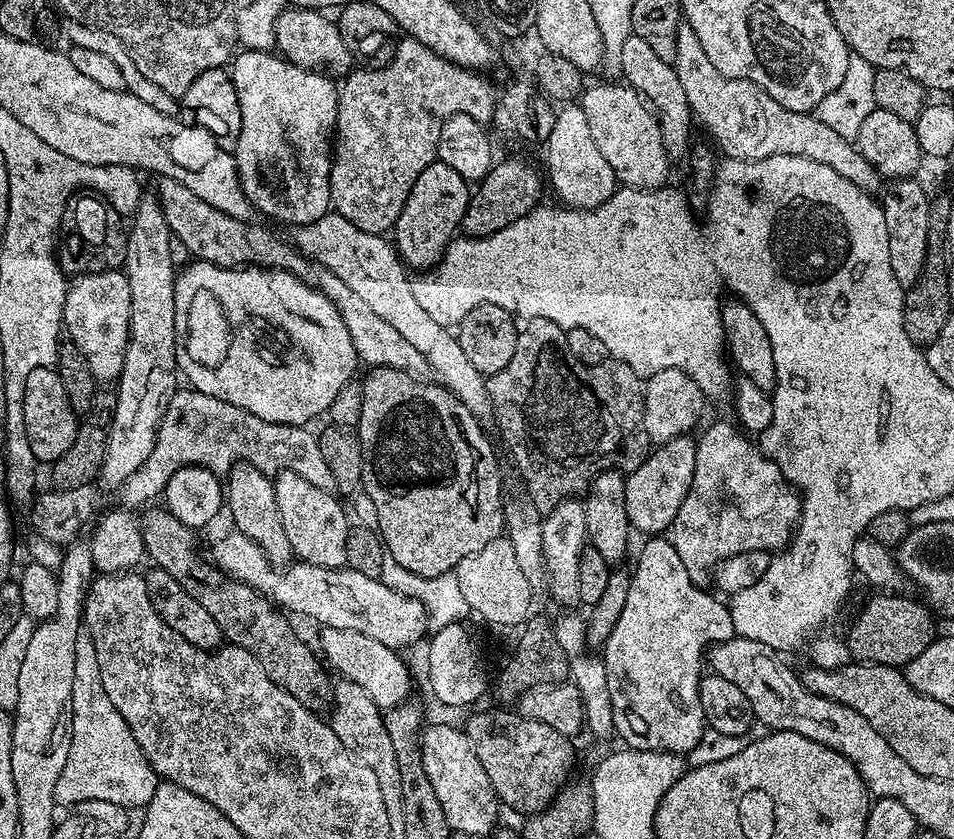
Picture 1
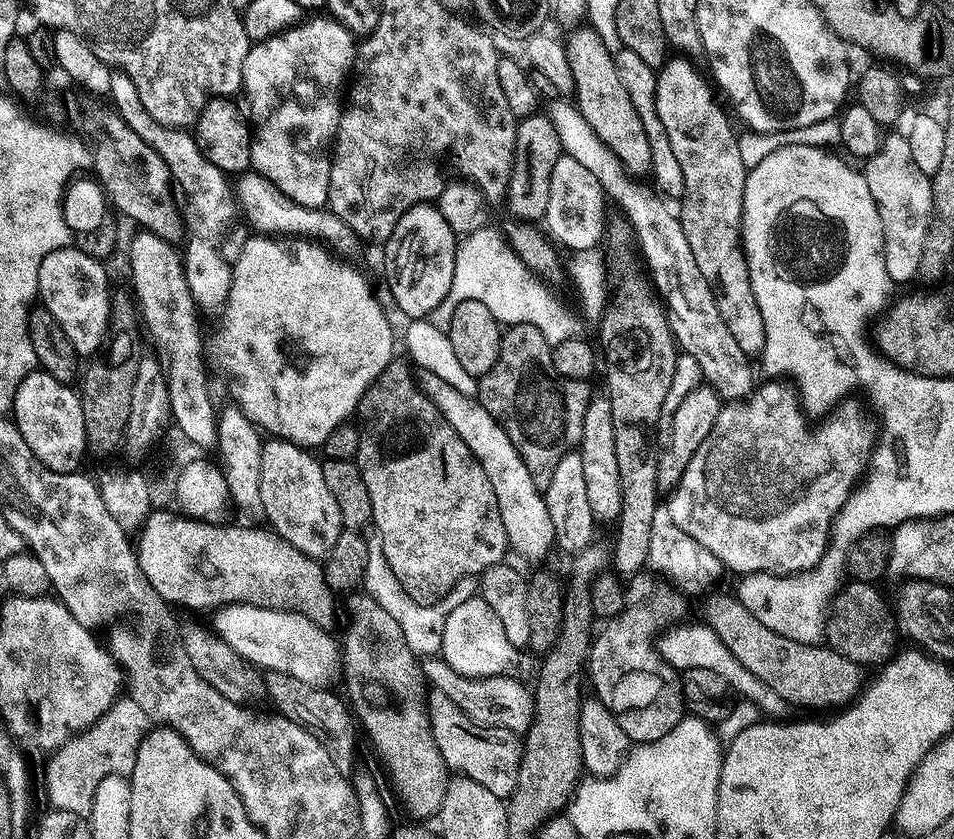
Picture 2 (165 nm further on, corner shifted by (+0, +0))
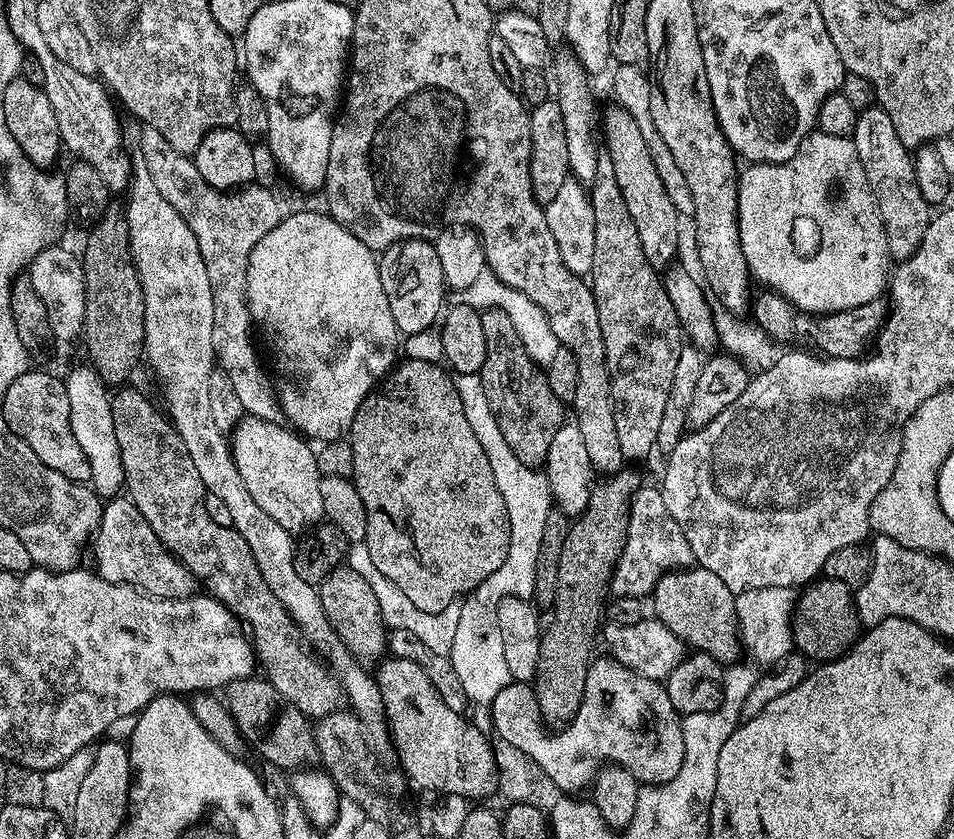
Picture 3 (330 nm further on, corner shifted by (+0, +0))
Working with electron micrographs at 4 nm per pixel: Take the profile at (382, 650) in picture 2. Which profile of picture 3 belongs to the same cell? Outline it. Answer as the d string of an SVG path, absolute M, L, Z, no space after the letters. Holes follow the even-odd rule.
M347 566L335 568L318 585L318 591L325 618L354 657L385 655L389 647L390 632L382 618L382 610L378 606L378 597L374 595L374 589L370 582L366 582L366 578L362 578L362 574L358 574L358 570Z

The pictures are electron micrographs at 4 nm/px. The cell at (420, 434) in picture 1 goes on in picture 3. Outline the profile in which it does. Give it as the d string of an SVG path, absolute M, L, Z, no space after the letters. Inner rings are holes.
M408 358L404 362L405 364L397 363L389 371L378 387L365 398L364 404L358 406L358 414L354 414L354 422L350 429L350 443L354 448L354 470L350 479L355 484L358 494L362 494L362 502L366 506L368 525L364 543L370 550L374 566L378 566L378 570L382 570L382 574L386 574L386 578L390 578L390 582L394 582L394 586L398 586L400 593L410 602L414 602L418 610L437 613L453 607L479 584L486 582L486 578L490 578L490 574L494 574L494 570L498 570L502 562L506 562L506 550L510 550L510 518L506 514L506 502L502 502L502 494L498 494L498 485L494 482L494 470L490 470L490 461L482 451L478 434L474 434L470 421L466 418L466 410L462 408L462 400L449 369L443 363L434 361ZM363 444L385 444L388 448L400 449L397 452L384 452L379 456L376 452L363 452Z

